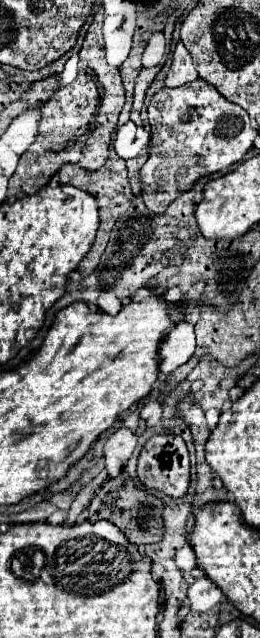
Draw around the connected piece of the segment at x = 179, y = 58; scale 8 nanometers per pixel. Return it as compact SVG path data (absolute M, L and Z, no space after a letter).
M178 42L176 50L174 50L174 56L172 56L172 68L170 68L168 76L164 78L164 84L168 88L180 88L188 82L194 82L196 78L198 78L198 74L196 74L194 62L192 62L188 50L184 48L184 44Z

